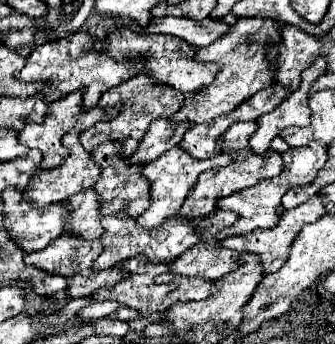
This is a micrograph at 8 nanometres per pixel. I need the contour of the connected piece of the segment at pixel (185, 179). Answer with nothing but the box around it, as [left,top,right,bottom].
[138,147,230,229]

